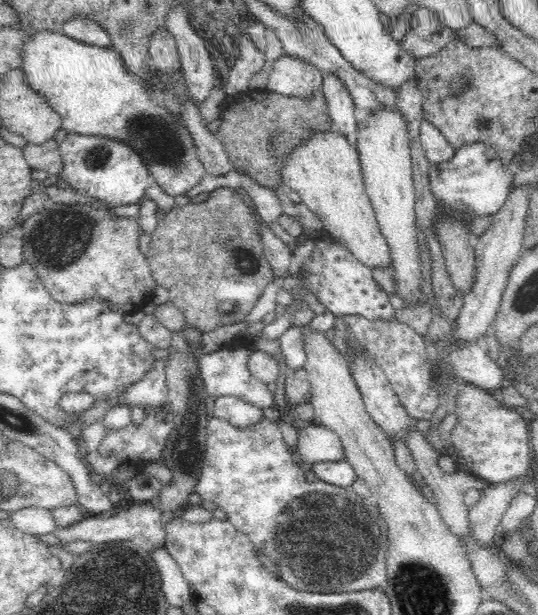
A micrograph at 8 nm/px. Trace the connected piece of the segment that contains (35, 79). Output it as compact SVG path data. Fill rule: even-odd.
M38 30L36 34L24 38L24 56L20 68L26 73L26 81L30 88L44 97L52 109L60 115L61 128L66 129L67 133L105 136L130 144L130 147L140 154L142 160L145 160L153 179L166 194L173 197L185 194L194 188L206 173L191 132L183 121L170 113L161 99L150 95L142 82L136 82L130 76L118 61L118 54L119 52L113 48L84 44L60 32Z

